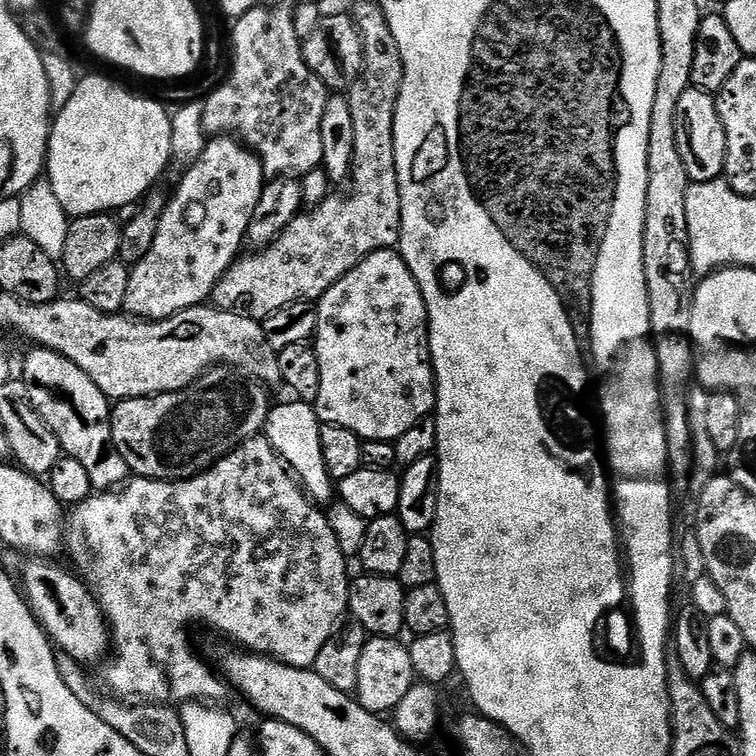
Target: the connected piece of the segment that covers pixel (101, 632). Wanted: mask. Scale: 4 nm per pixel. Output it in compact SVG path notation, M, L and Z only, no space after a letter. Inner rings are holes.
M32 558L27 562L29 564L24 568L22 592L49 640L60 652L70 654L70 658L79 664L91 666L100 659L103 661L110 652L110 625L92 589L67 567L64 569L52 564L56 562L44 558Z

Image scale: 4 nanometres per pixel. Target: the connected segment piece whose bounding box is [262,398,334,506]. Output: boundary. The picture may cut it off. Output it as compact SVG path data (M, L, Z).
M292 398L289 401L289 404L273 403L269 407L262 434L313 501L321 506L331 505L334 500L334 481L326 470L326 460L322 458L321 422L316 416L316 409L302 400Z

